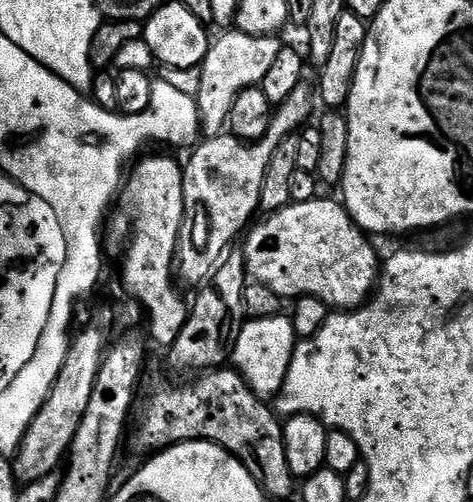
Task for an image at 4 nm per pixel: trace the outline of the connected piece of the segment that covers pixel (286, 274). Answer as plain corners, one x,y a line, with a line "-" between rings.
338,200
335,201
297,201
284,209
274,210
268,221
261,222
259,226
256,224
245,237
248,274
282,299
296,295
316,297
335,311
357,309
364,304
381,276
381,261
375,258
372,238
356,225
346,208

